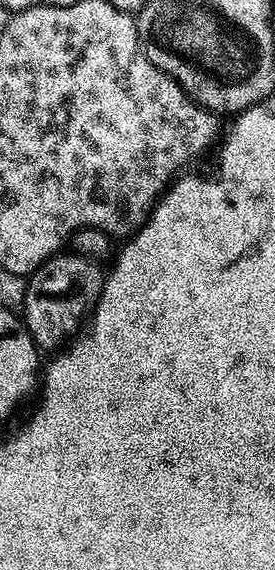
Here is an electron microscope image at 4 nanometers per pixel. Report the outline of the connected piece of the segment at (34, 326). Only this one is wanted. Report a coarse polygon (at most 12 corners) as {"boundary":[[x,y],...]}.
{"boundary":[[62,251],[29,274],[20,313],[61,350],[102,294],[104,269]]}

